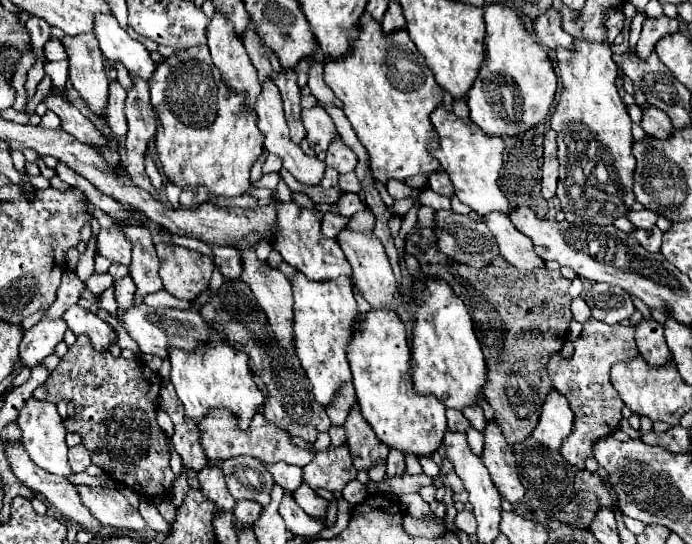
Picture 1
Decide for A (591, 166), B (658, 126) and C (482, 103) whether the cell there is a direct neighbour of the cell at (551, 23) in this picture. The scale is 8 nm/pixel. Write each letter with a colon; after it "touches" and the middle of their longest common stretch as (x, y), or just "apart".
A: touches (566, 48)
B: apart
C: touches (538, 41)

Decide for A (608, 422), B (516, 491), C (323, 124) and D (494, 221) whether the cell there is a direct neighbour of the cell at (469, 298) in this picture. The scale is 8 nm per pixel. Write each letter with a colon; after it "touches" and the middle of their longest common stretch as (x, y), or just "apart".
A: touches (547, 369)
B: touches (503, 435)
C: apart
D: touches (518, 268)

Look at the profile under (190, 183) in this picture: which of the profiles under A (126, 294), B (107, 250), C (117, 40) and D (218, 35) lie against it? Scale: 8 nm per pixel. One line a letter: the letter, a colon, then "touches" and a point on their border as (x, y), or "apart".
A: apart
B: apart
C: touches (154, 74)
D: touches (224, 82)

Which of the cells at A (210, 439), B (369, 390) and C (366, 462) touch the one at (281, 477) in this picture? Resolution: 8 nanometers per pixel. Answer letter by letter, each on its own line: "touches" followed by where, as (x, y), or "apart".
A: touches (284, 462)
B: apart
C: apart

